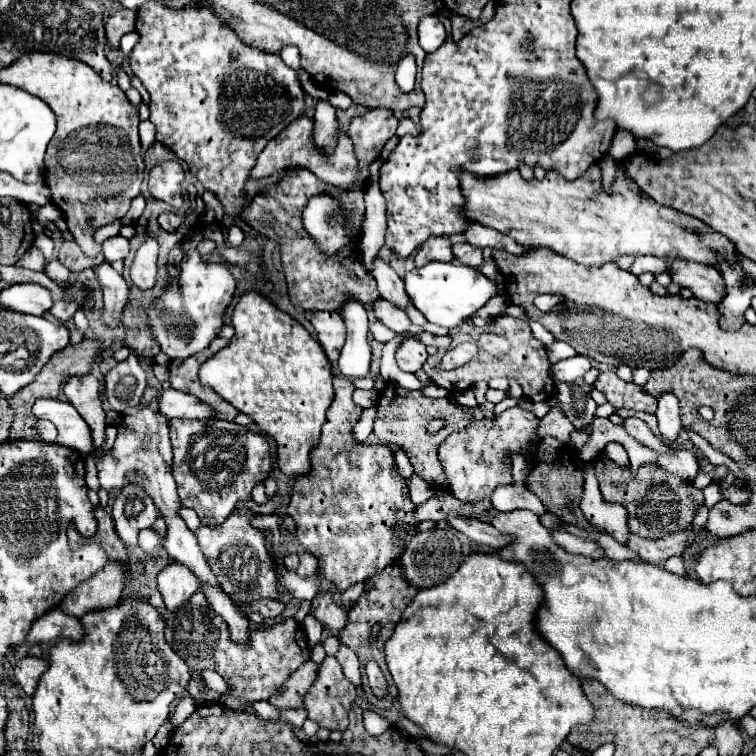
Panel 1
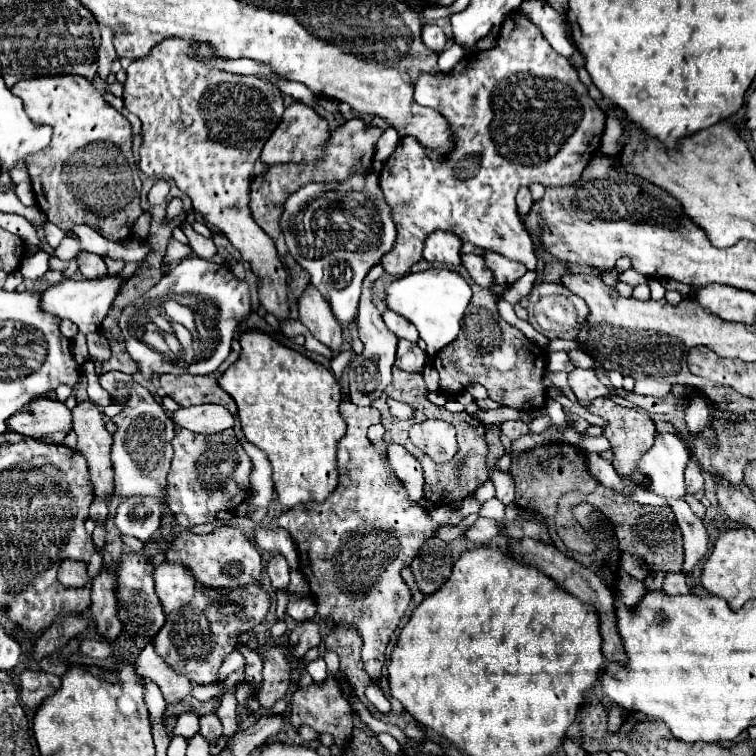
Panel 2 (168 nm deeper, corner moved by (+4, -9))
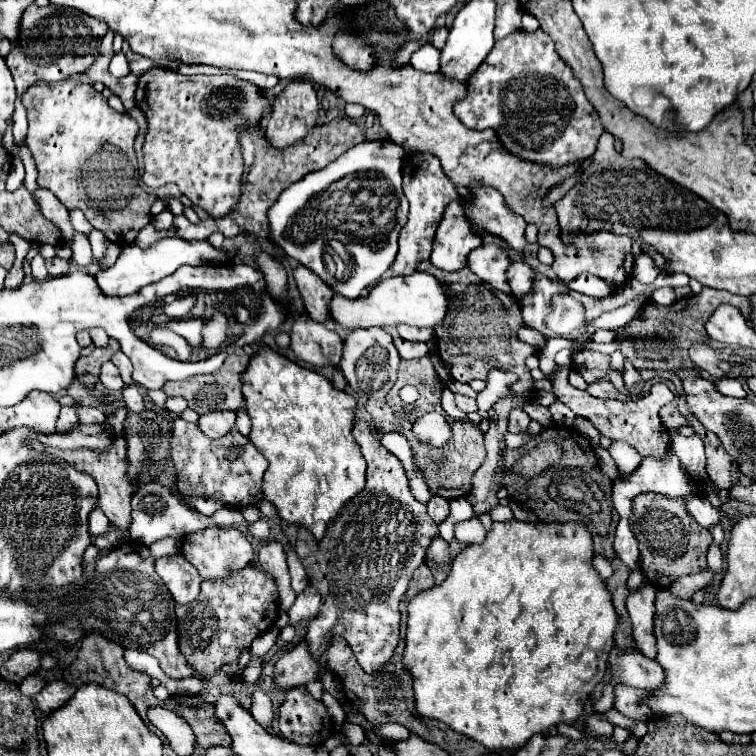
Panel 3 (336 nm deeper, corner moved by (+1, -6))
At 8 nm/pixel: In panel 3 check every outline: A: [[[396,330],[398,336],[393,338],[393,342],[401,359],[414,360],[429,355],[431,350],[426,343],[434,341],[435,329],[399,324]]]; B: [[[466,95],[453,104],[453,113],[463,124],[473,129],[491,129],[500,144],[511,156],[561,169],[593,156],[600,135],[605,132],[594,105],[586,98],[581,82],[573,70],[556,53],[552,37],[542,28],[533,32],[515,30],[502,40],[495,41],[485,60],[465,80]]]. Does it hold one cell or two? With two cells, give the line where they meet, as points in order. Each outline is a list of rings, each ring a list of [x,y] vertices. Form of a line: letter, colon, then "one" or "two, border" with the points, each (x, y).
A: two, border (398, 336), (411, 341), (423, 341), (425, 343)
B: one

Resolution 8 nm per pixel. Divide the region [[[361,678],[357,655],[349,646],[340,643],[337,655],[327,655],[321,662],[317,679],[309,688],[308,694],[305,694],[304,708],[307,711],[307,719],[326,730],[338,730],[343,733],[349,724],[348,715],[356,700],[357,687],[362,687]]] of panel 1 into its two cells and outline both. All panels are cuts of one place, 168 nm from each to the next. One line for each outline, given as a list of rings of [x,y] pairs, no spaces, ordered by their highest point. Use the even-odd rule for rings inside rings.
[[[340,643],[338,653],[335,657],[339,664],[341,664],[343,674],[345,674],[348,682],[352,682],[355,687],[362,687],[360,663],[355,652],[346,644]]]
[[[327,655],[320,664],[315,683],[309,688],[308,694],[305,694],[304,708],[307,711],[307,719],[316,722],[319,727],[326,730],[338,730],[343,733],[349,724],[348,715],[354,700],[356,700],[356,690],[357,687],[345,678],[337,658]]]

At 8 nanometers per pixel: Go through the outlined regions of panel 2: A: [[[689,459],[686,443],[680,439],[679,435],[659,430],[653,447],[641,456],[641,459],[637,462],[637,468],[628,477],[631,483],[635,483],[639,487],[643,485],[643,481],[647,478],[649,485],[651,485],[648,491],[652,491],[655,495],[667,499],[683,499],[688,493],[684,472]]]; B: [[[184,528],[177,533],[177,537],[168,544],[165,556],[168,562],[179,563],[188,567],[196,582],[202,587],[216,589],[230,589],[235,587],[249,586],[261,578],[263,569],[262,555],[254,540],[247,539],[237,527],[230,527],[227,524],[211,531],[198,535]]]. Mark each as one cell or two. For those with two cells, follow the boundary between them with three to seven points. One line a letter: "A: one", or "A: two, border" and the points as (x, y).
A: one
B: one

